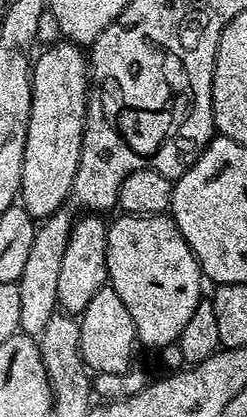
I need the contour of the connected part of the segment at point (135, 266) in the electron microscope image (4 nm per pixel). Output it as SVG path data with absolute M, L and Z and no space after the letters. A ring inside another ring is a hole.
M169 215L119 217L106 230L108 284L120 294L120 302L132 314L135 337L148 347L161 350L180 338L184 325L196 314L196 306L204 296L202 270Z

